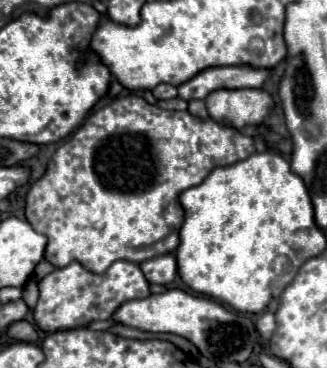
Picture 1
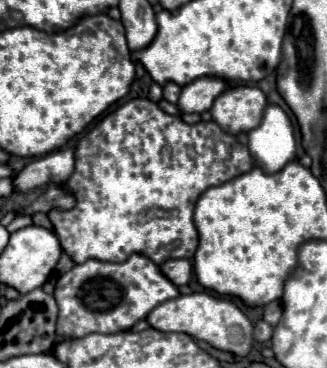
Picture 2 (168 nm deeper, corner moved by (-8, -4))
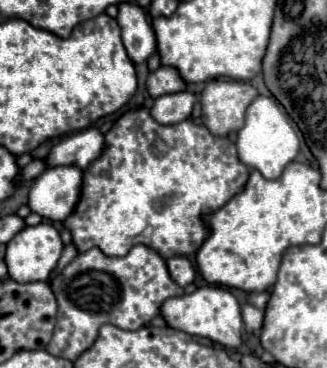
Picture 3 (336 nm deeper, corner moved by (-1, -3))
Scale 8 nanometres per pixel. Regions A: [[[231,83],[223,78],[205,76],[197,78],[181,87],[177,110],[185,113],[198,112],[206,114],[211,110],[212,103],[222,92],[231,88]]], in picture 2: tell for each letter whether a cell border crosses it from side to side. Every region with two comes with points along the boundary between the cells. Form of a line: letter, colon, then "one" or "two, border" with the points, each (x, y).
A: one

